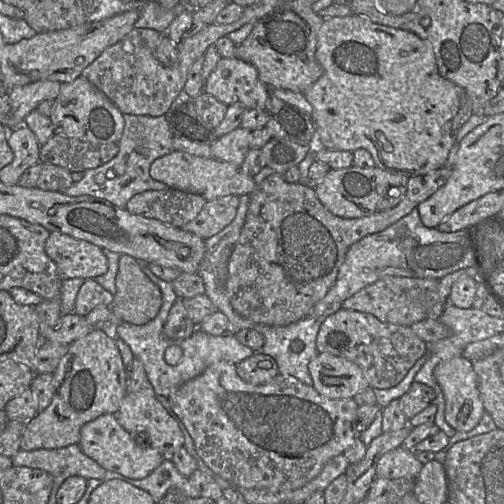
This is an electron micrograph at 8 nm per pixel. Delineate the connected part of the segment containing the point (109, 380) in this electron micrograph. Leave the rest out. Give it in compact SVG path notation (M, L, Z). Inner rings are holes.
M94 327L69 345L53 372L54 394L50 405L26 423L21 449L57 449L78 444L84 424L97 417L118 412L127 392L128 376L116 344L106 327Z

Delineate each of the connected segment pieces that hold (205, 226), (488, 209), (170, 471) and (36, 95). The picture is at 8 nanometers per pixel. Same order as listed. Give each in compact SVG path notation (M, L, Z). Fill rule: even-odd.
M237 195L207 200L197 217L181 228L206 240L222 231L234 220L238 206Z
M489 192L457 209L443 220L437 228L442 232L478 228L486 220L496 216L500 212L502 205L501 192Z
M165 458L162 464L143 479L132 479L122 474L107 471L104 482L111 479L124 480L151 494L155 503L160 501L170 488L177 488L191 498L201 497L200 492L176 469L171 458Z
M38 80L8 91L10 112L7 129L23 125L26 116L47 99L55 99L60 92L61 83L51 80Z

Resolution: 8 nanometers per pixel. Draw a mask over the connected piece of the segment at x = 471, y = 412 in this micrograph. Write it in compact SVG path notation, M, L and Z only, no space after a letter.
M462 355L439 363L434 377L445 397L445 419L456 431L468 432L480 422L485 409L473 363Z

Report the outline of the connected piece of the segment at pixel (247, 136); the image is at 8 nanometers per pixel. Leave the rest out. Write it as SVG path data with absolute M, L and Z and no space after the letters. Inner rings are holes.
M240 126L217 138L210 144L212 158L241 167L250 149L252 136L253 131Z

